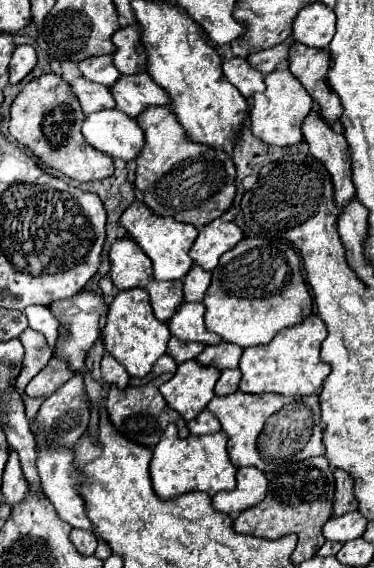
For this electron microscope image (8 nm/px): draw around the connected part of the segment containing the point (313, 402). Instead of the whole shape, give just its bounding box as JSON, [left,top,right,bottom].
[208,370,320,472]

